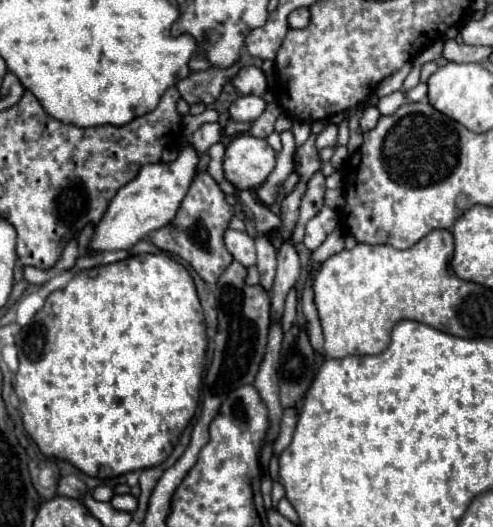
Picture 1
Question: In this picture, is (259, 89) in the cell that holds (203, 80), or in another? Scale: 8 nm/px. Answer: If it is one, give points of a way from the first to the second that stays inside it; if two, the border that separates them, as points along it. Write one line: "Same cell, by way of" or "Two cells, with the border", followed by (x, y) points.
Two cells, with the border (230, 83), (230, 81), (238, 74), (238, 71), (247, 66), (248, 62)

